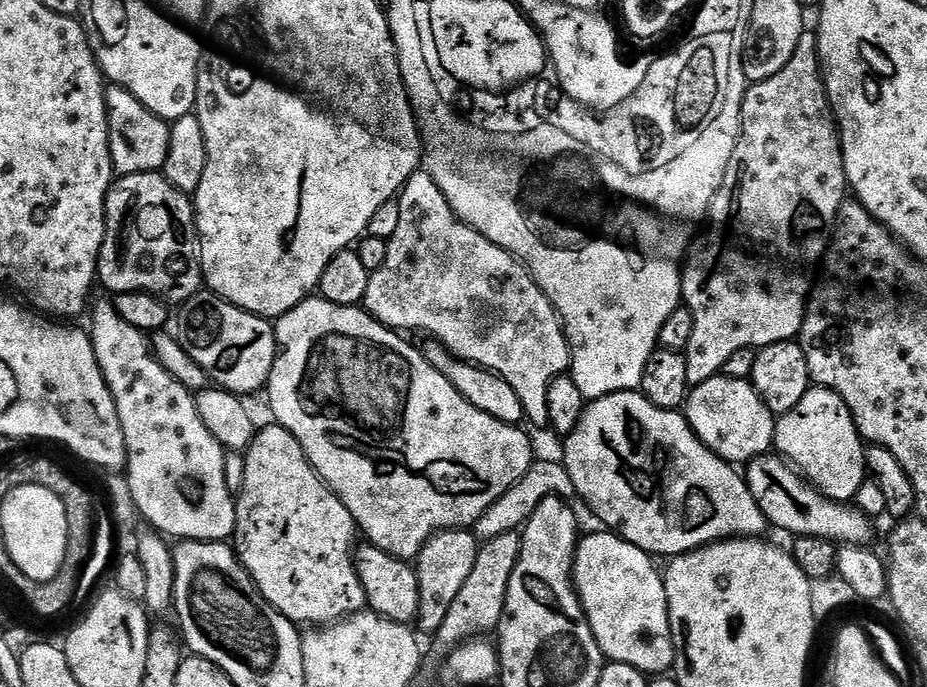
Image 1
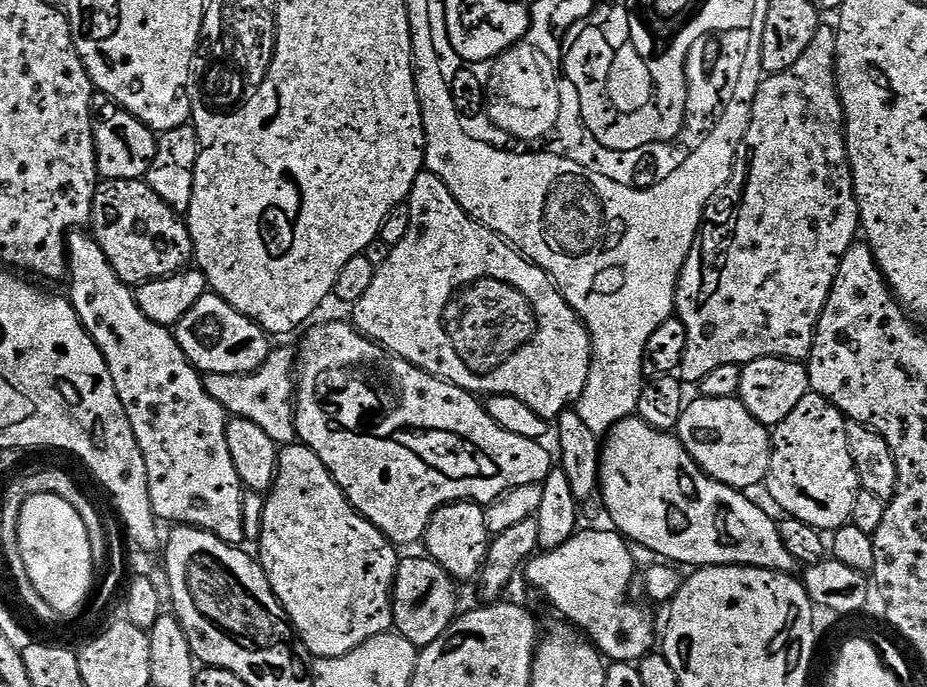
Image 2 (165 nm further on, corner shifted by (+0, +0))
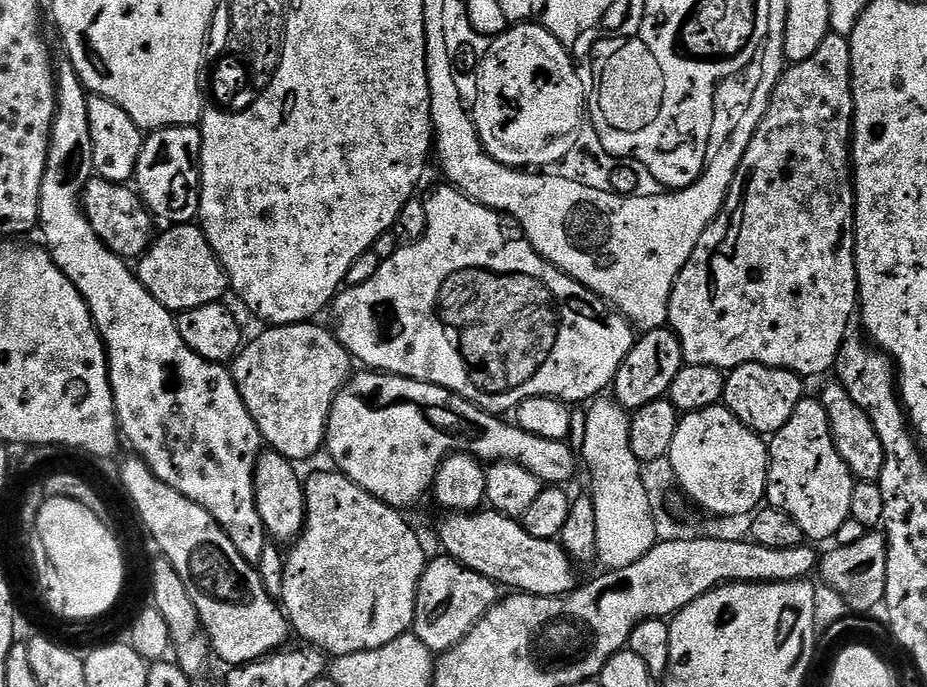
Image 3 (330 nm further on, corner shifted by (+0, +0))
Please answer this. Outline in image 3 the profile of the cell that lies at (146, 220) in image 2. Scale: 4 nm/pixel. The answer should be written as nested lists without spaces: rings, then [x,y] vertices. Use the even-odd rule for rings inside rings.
[[[93,178],[88,181],[82,193],[82,207],[88,215],[94,234],[102,238],[102,242],[111,252],[121,258],[129,258],[128,256],[139,258],[147,252],[149,244],[154,239],[154,231],[152,232],[154,217],[131,187]]]

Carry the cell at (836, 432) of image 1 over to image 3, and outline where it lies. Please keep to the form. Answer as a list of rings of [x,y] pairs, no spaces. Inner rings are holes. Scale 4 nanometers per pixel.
[[[805,398],[794,406],[794,414],[790,414],[790,422],[778,430],[768,444],[768,491],[766,500],[771,507],[782,510],[802,526],[805,537],[811,540],[829,540],[836,531],[850,518],[850,494],[854,477],[852,471],[842,462],[838,450],[834,446],[834,438],[830,430],[830,422],[826,410],[819,399]]]

